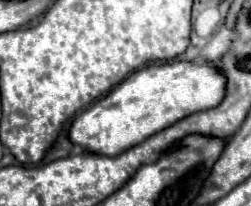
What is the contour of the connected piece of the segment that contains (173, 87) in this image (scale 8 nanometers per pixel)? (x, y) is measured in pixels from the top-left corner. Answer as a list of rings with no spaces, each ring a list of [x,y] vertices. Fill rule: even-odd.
[[[174,60],[160,66],[146,66],[132,72],[112,92],[76,116],[70,126],[70,140],[86,146],[90,152],[116,156],[194,112],[218,106],[224,94],[224,72],[212,62],[196,64],[190,60]]]

